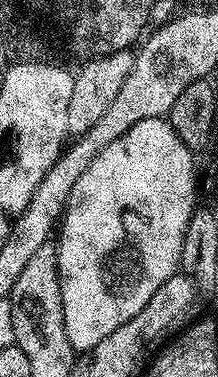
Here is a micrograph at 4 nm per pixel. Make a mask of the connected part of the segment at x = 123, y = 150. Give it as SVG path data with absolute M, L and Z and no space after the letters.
M165 117L143 119L143 123L135 123L131 131L119 135L115 143L107 143L105 150L91 159L91 167L79 175L79 183L75 183L59 221L61 241L56 242L63 327L74 351L93 349L95 343L107 339L115 327L139 315L139 311L147 307L147 299L178 272L185 232L198 204L193 157L194 150L181 142Z

